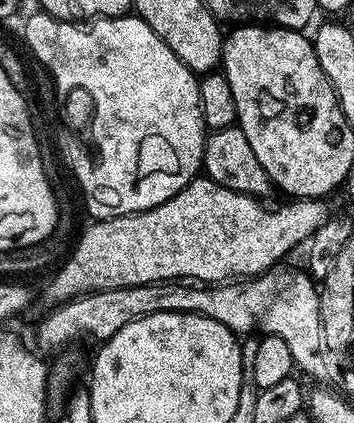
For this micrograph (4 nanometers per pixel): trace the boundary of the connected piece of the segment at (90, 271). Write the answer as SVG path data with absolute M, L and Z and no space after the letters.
M196 177L191 180L189 185L185 185L173 197L169 197L169 201L165 201L161 205L157 205L148 211L138 211L132 215L118 215L116 219L100 219L92 222L92 227L87 227L83 231L83 236L75 243L75 248L71 251L71 256L63 263L63 268L52 277L47 283L47 288L43 291L44 308L54 309L60 303L68 303L70 299L78 299L81 295L89 295L93 291L108 291L109 289L117 289L118 287L128 287L129 285L149 285L150 283L169 283L172 281L194 281L199 285L218 285L228 281L238 281L241 279L250 279L252 275L261 275L271 268L280 266L281 261L294 247L302 248L304 244L310 240L313 233L317 233L317 229L321 229L321 225L325 225L325 221L329 218L329 210L327 211L326 198L322 199L296 199L283 201L280 207L267 207L266 202L260 201L246 195L245 193L237 193L233 189L225 189L221 185L217 185L211 179L206 177Z

